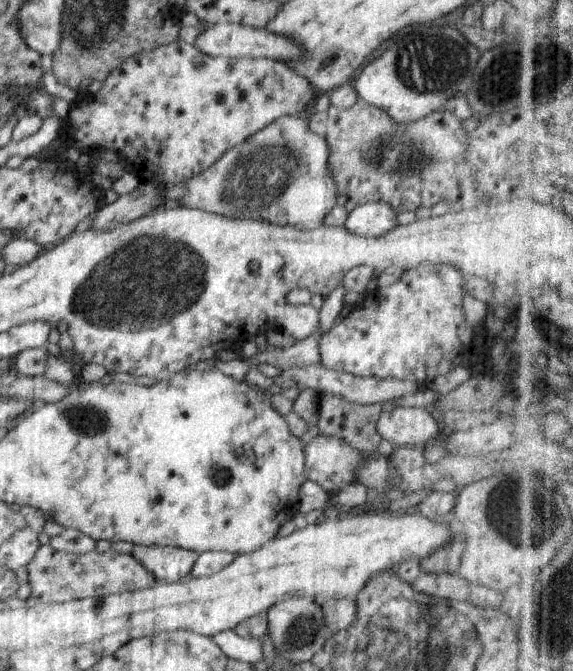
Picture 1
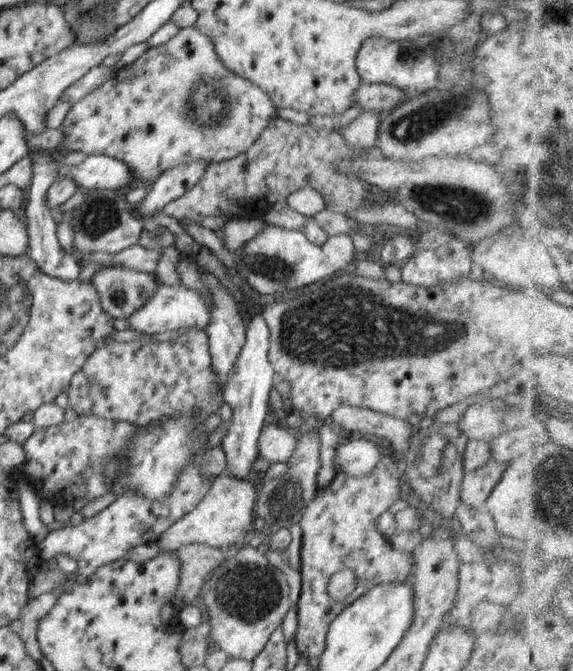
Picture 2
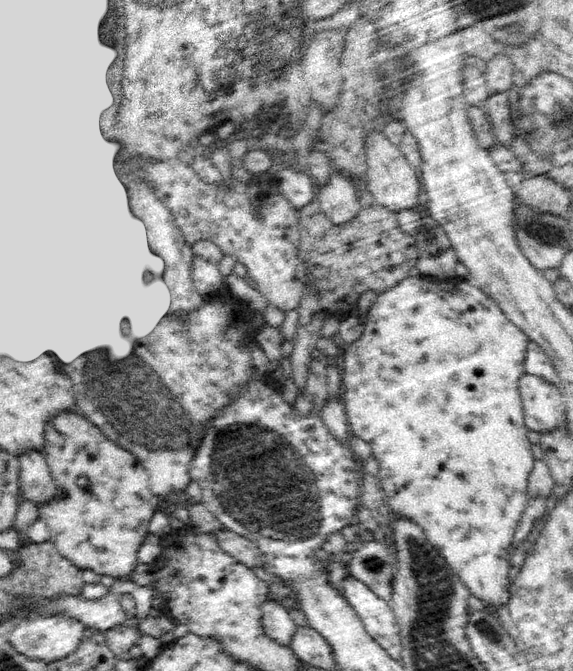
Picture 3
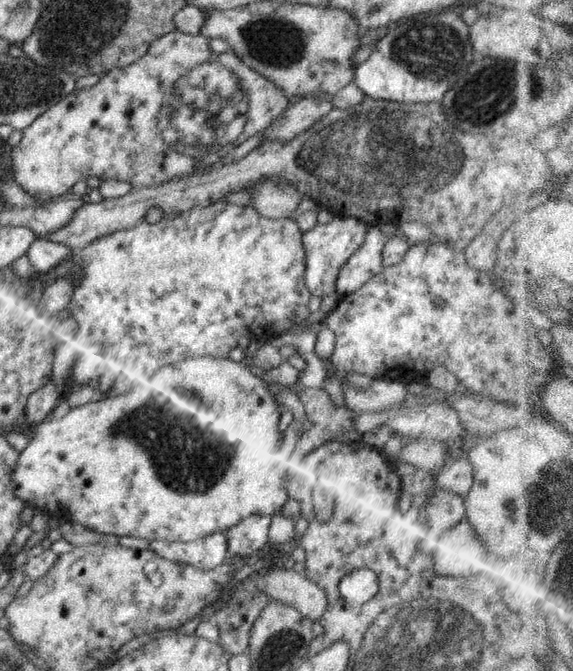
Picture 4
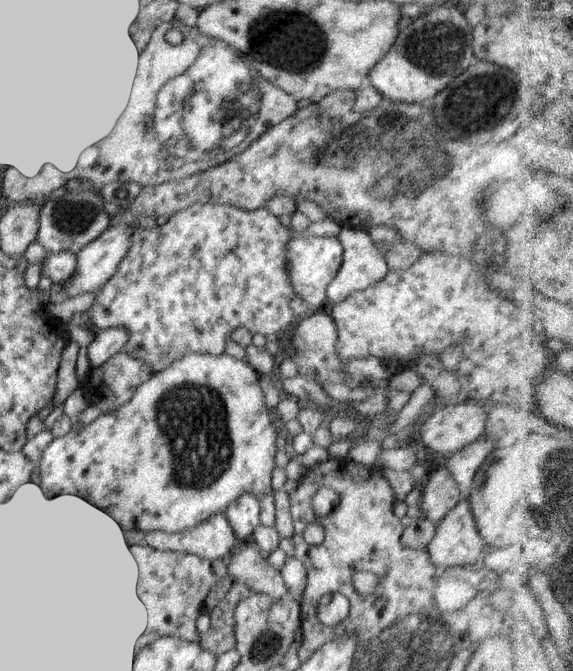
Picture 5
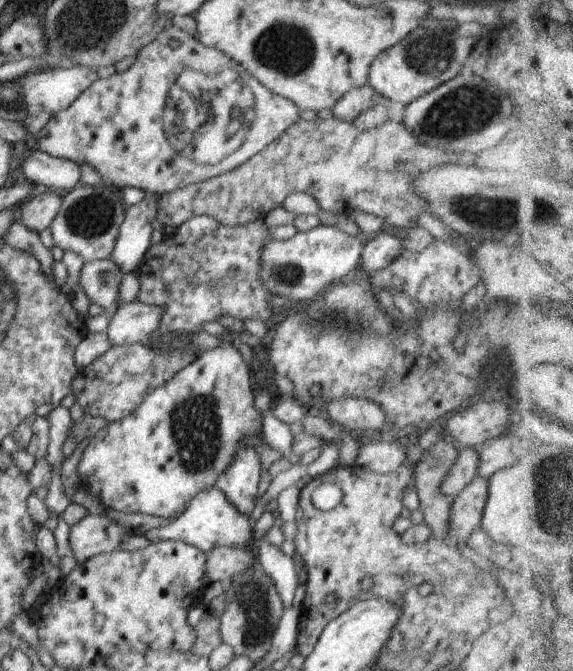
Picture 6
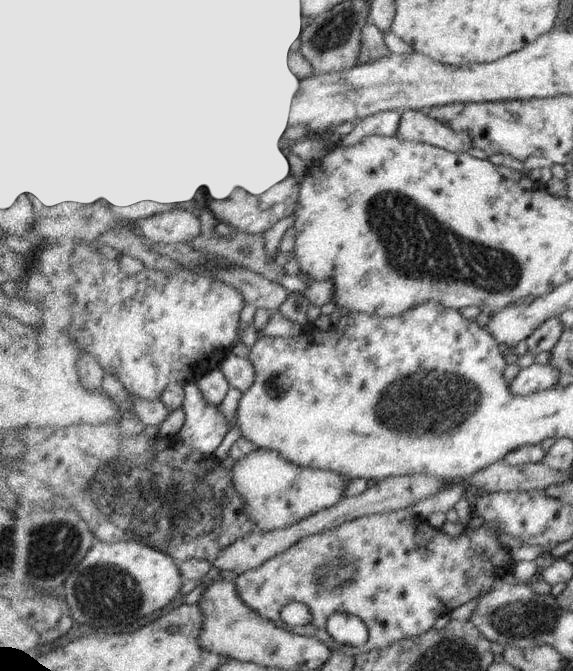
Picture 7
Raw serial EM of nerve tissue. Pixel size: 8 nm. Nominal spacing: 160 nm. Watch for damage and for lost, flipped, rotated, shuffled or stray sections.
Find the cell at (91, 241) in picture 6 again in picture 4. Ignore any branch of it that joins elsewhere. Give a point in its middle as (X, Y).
(44, 221)

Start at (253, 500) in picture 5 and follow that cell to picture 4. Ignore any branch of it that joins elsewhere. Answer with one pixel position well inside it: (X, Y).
(246, 537)

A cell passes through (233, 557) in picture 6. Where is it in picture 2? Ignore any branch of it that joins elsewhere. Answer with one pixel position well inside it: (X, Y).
(197, 561)

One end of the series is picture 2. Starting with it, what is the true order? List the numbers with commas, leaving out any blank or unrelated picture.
2, 6, 5, 4, 7, 1, 3

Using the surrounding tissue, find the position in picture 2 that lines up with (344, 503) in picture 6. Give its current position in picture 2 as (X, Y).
(342, 500)

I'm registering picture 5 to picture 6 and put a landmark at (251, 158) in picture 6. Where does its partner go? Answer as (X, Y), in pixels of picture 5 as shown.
(249, 153)

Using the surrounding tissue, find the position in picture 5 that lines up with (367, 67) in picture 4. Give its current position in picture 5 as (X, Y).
(376, 64)

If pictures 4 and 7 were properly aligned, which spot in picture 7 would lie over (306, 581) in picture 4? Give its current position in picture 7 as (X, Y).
(307, 94)

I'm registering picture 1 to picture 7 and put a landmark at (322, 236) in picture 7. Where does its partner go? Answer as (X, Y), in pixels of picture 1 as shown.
(263, 431)

